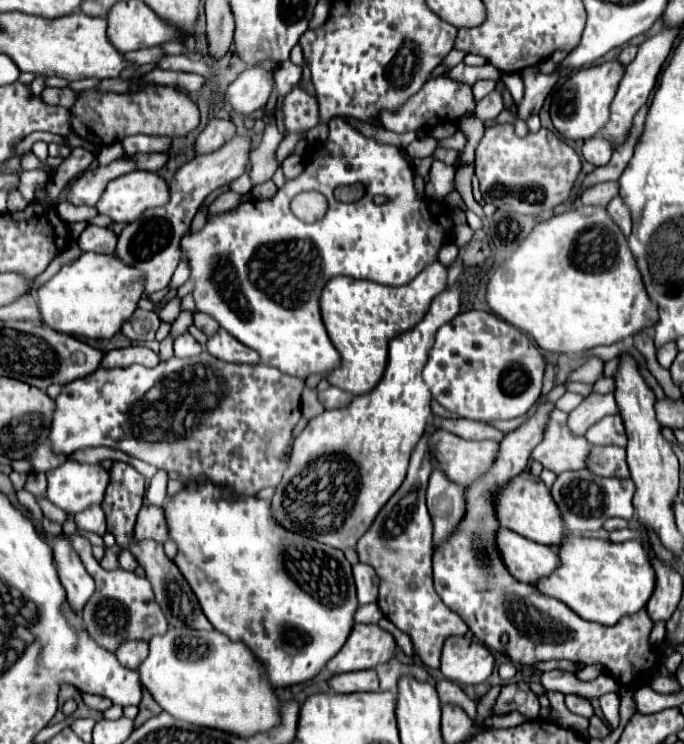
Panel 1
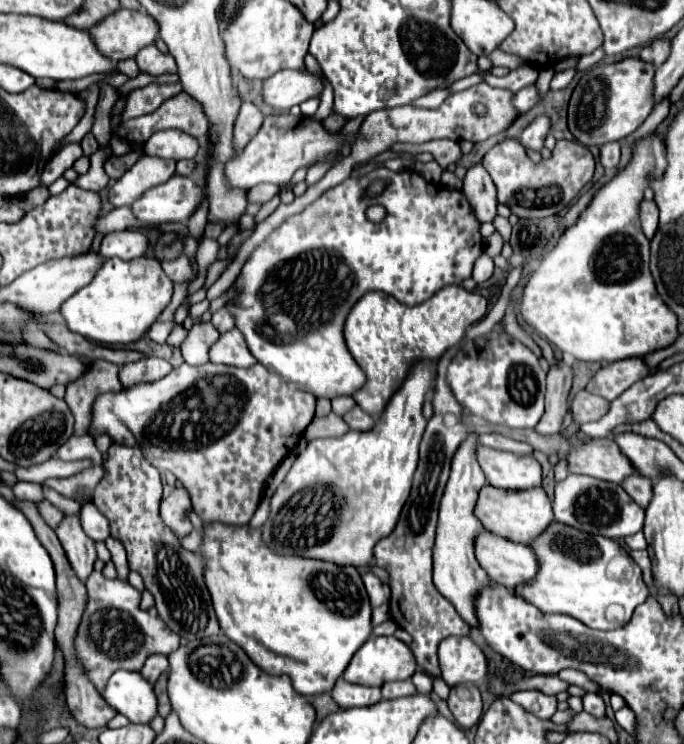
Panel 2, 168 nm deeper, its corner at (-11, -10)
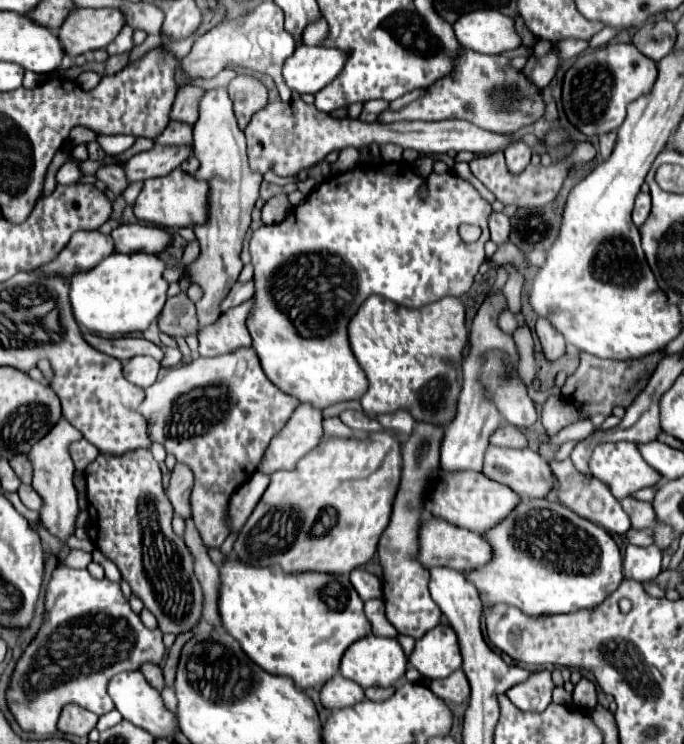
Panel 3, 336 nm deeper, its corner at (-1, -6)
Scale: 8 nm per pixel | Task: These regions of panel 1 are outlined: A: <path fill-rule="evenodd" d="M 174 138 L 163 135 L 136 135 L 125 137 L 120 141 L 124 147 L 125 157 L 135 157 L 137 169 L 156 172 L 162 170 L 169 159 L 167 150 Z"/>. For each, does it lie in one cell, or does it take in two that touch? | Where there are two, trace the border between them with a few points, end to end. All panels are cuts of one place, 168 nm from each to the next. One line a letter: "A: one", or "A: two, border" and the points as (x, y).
A: two, border (165, 152), (137, 153), (134, 156)

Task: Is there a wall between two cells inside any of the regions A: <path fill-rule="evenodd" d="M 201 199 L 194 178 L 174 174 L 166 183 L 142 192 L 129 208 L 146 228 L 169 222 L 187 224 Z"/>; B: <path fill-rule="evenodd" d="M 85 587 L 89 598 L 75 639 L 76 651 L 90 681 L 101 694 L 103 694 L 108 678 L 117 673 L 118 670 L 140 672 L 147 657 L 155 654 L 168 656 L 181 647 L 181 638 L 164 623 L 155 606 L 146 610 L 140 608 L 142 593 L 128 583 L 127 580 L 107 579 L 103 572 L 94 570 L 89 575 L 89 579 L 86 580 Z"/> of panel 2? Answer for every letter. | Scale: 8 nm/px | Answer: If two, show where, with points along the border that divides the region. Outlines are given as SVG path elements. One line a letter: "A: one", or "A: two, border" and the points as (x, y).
A: one
B: one

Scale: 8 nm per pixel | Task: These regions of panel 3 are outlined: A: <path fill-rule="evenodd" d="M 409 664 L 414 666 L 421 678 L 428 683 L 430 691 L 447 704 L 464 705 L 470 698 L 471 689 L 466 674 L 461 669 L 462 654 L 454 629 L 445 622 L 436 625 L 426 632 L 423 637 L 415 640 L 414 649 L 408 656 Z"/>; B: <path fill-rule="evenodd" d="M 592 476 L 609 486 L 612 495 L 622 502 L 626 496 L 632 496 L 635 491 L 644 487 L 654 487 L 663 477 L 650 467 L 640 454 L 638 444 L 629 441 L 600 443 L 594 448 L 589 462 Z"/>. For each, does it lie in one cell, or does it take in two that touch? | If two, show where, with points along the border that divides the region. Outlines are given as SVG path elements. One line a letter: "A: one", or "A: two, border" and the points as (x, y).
A: two, border (460, 669), (456, 669), (445, 677), (430, 679), (427, 682)
B: one

